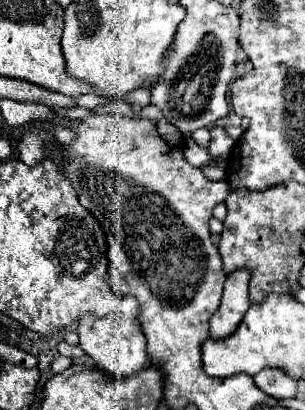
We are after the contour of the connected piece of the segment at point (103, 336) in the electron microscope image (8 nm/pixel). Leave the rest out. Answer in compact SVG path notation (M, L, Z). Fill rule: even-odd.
M130 295L120 297L118 309L106 317L82 315L76 333L80 335L80 347L84 349L84 353L88 353L94 359L96 367L102 371L108 371L116 377L128 377L148 365L146 337L138 327L138 301Z

